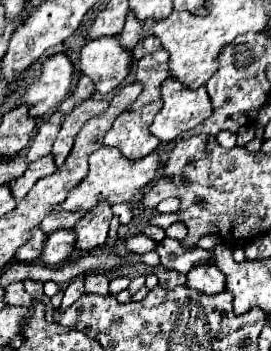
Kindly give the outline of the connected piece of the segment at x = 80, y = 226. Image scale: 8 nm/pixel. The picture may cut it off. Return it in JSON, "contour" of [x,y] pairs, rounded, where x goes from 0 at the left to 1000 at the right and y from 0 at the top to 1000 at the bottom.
{"contour":[[[369,573],[347,595],[310,607],[310,618],[273,641],[273,670],[280,670],[280,709],[332,715],[362,698],[376,698],[399,675],[399,641],[413,624],[413,595],[406,578]]]}

